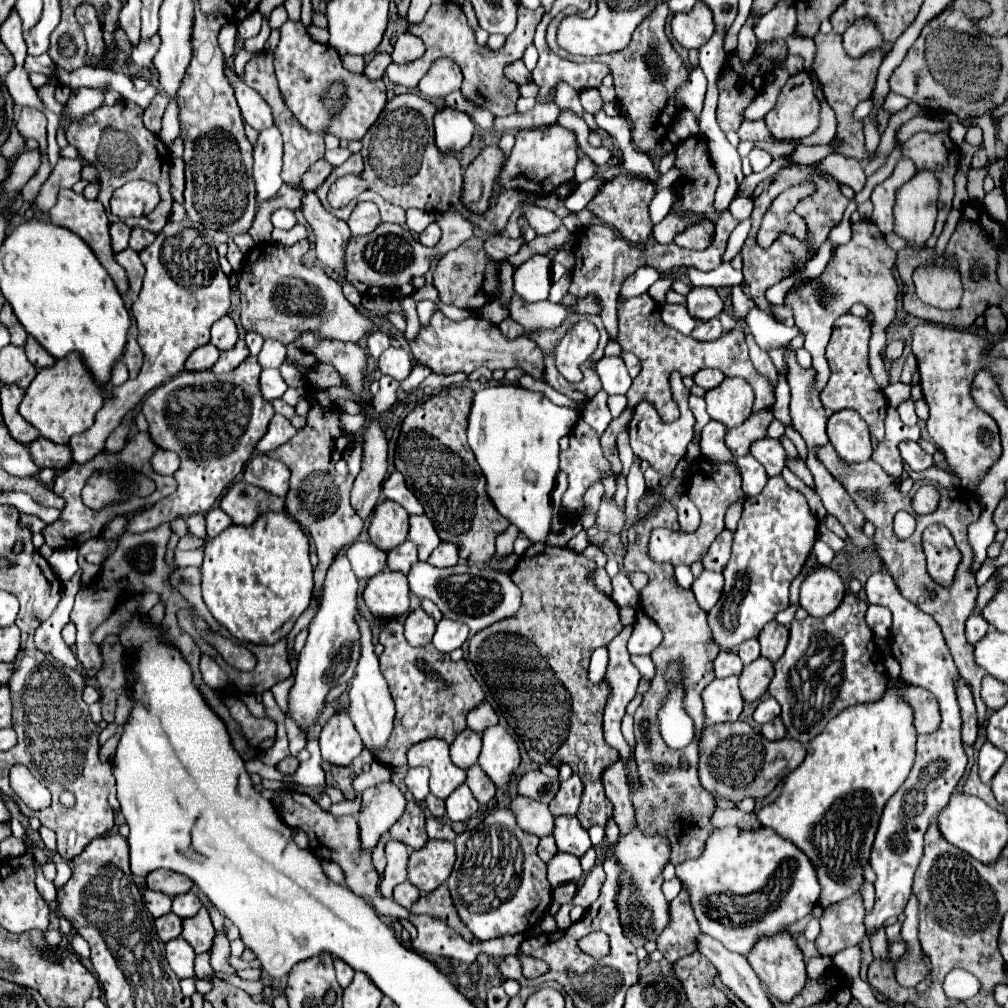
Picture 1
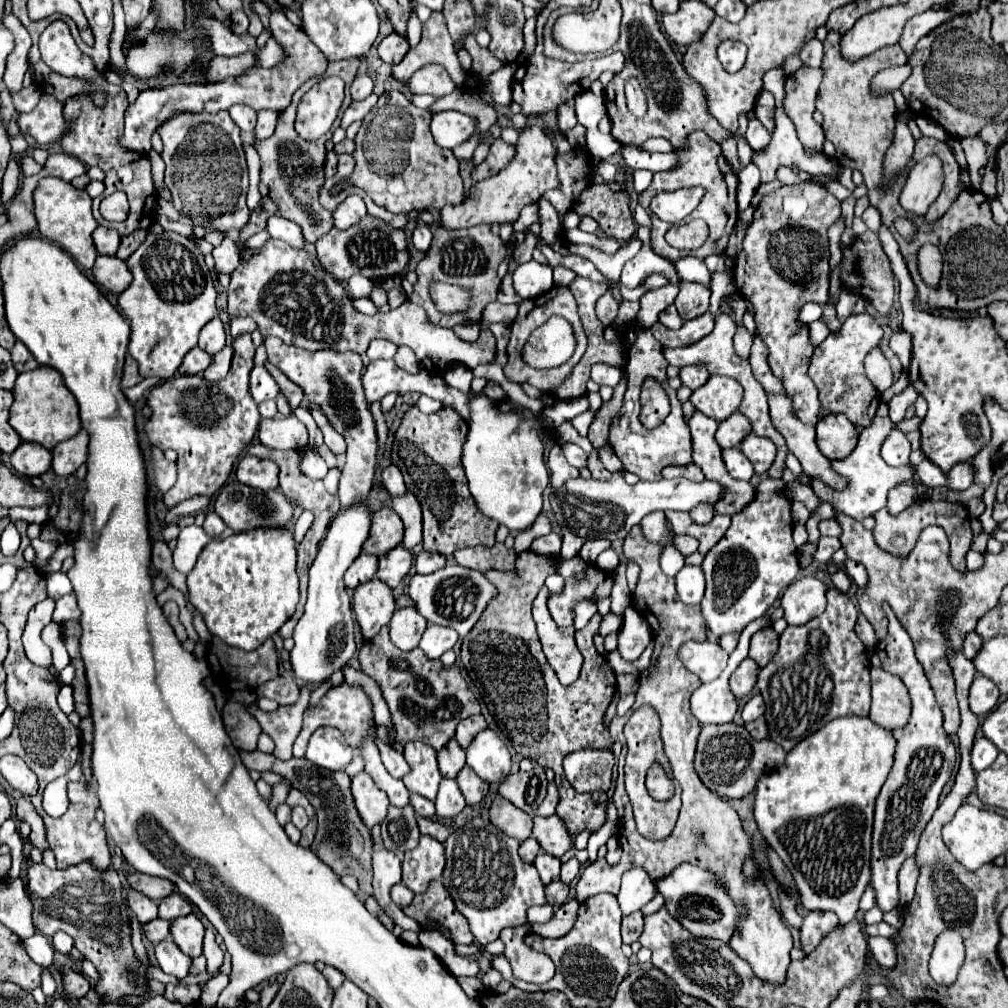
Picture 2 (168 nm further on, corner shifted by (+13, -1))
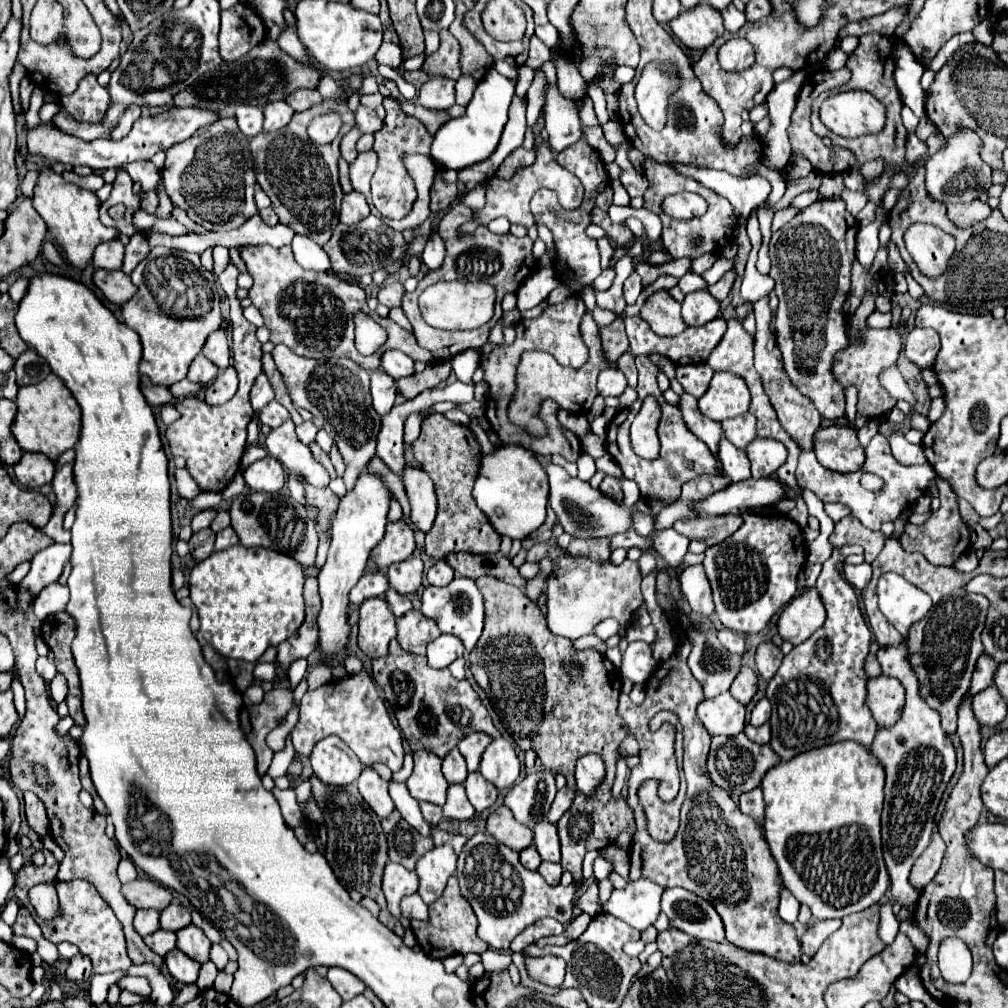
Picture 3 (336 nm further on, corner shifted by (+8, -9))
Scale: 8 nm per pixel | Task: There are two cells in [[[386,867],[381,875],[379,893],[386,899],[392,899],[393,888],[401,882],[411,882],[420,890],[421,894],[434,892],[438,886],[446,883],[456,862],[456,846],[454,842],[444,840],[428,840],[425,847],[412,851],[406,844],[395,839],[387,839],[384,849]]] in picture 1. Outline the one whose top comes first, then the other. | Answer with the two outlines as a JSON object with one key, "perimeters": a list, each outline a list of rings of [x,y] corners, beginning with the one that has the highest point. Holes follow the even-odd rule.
{"perimeters":[[[[387,839],[384,849],[386,867],[381,875],[379,893],[386,899],[392,899],[393,888],[401,882],[408,881],[408,859],[410,849],[406,844],[395,839]]],[[[428,840],[425,847],[410,851],[408,859],[408,882],[415,885],[421,894],[434,892],[446,883],[456,862],[454,842]]]]}

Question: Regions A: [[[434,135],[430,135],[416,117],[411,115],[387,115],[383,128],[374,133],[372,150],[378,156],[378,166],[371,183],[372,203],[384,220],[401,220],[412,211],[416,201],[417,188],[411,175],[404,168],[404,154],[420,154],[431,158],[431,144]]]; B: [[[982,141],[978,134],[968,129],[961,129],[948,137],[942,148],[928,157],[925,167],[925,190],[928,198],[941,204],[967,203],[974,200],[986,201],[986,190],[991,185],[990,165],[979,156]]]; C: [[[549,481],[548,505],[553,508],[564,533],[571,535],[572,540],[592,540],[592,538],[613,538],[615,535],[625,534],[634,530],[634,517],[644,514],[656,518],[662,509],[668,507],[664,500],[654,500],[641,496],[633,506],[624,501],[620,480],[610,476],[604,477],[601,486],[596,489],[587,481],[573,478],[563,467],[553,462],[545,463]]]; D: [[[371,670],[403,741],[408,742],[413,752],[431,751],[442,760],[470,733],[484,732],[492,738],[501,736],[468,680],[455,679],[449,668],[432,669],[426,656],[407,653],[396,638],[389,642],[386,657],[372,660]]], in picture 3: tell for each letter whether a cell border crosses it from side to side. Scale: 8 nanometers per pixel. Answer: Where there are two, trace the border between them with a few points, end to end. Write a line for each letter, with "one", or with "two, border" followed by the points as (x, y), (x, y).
A: one
B: one
C: two, border (598, 489), (616, 499), (623, 498)
D: one

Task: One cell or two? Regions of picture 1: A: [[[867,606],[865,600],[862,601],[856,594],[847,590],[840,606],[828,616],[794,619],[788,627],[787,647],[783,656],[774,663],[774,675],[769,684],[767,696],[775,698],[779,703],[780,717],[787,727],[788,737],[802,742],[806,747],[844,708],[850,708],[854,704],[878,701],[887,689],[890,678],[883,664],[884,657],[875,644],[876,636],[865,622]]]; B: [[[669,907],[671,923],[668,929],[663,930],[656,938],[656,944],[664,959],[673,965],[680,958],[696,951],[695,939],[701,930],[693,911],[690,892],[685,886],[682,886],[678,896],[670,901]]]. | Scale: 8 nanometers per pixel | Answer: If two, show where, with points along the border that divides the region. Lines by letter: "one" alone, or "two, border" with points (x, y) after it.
A: one
B: one

